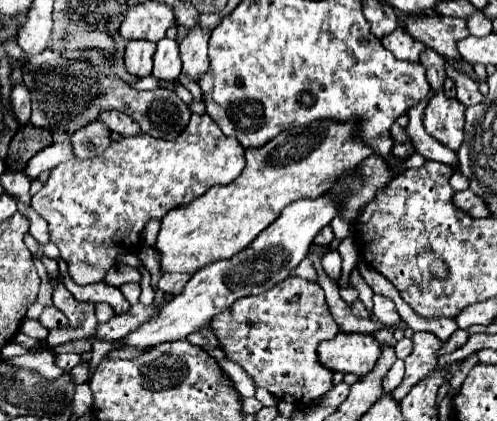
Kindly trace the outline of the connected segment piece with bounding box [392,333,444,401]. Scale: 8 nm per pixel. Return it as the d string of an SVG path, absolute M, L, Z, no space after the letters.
M414 333L412 337L414 341L414 349L412 353L406 357L406 375L404 381L400 383L398 389L392 391L396 401L402 401L406 397L406 393L424 377L428 377L428 373L432 373L436 369L438 363L438 351L444 347L444 341L440 341L436 335L432 333Z

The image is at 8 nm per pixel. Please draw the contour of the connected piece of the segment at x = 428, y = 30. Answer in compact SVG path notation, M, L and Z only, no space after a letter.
M410 17L406 31L446 59L460 59L456 41L468 37L466 21L458 17Z

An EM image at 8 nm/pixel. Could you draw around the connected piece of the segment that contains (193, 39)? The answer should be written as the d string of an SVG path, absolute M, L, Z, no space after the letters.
M204 29L188 31L186 39L180 43L180 59L182 59L182 75L200 81L200 77L208 71L208 33Z

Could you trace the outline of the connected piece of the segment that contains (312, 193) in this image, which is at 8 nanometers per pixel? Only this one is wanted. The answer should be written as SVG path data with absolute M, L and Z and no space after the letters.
M316 121L280 133L262 147L246 151L244 173L226 187L212 187L188 205L172 209L156 237L156 253L162 273L196 273L200 267L228 259L246 249L286 205L300 197L320 197L330 183L354 169L374 151L360 141L352 141L356 123Z

